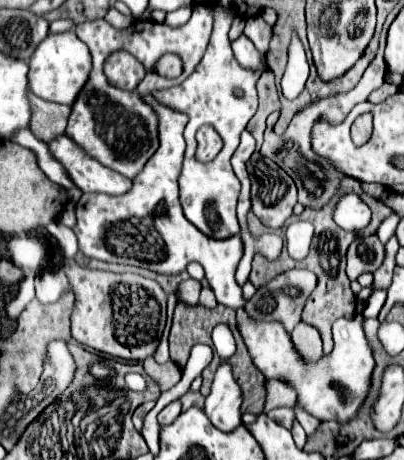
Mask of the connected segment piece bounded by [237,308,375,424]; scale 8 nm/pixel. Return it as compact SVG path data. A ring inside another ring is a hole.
M243 308L237 310L237 328L243 336L243 342L255 366L267 378L277 378L289 384L297 392L297 406L301 406L311 416L319 418L321 422L337 420L345 424L357 418L359 408L367 398L367 392L371 388L371 374L375 370L375 358L373 358L373 348L363 330L361 314L357 314L351 320L339 318L332 327L335 348L329 354L323 354L319 360L305 360L297 352L283 324L259 322L253 320L253 316L249 316Z

